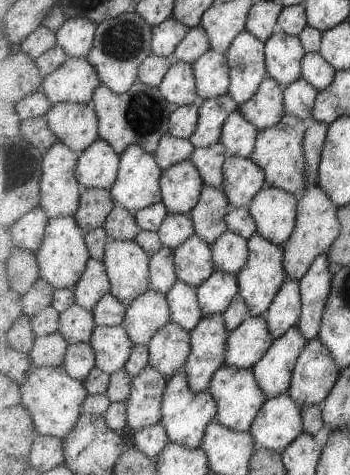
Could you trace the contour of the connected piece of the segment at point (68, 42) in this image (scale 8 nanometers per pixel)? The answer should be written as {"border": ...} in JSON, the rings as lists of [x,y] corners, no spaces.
{"border":[[[74,18],[56,32],[60,46],[70,57],[86,59],[96,40],[97,23],[87,18]]]}

